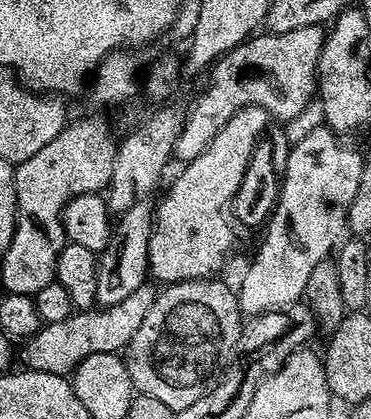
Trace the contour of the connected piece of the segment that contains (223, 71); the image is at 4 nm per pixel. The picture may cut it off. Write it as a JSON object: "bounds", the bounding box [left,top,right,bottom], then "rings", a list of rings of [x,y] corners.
{"bounds":[175,24,326,162],"rings":[[[316,24],[315,26],[303,26],[303,30],[287,30],[287,34],[262,34],[254,35],[248,40],[244,40],[239,46],[235,46],[231,49],[225,56],[221,56],[217,59],[216,64],[213,65],[211,71],[208,73],[209,76],[209,85],[201,92],[201,97],[193,104],[193,109],[188,109],[186,118],[185,118],[185,128],[179,134],[177,139],[177,151],[175,153],[176,159],[181,162],[188,162],[199,158],[206,150],[207,146],[211,142],[211,138],[215,138],[219,134],[219,130],[223,130],[227,126],[227,122],[230,118],[236,113],[244,108],[262,108],[267,110],[270,114],[270,117],[274,121],[284,122],[295,118],[297,114],[303,114],[303,110],[307,107],[312,100],[315,98],[315,93],[317,92],[317,67],[319,66],[319,58],[321,57],[321,51],[325,45],[325,33],[326,29],[322,25]]]}

